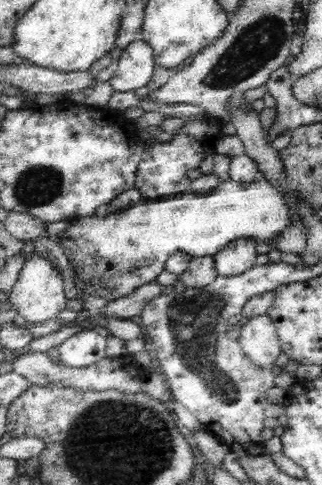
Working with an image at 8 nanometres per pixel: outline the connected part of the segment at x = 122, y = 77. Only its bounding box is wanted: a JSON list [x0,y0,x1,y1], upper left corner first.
[109,41,154,92]

